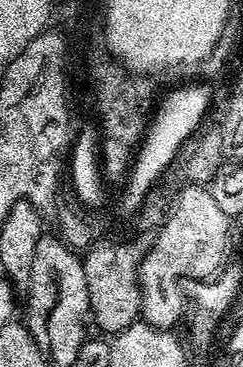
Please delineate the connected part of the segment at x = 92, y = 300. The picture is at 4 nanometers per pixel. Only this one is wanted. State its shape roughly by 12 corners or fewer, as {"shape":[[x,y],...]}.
{"shape":[[129,244],[83,256],[92,323],[122,332],[141,316]]}

